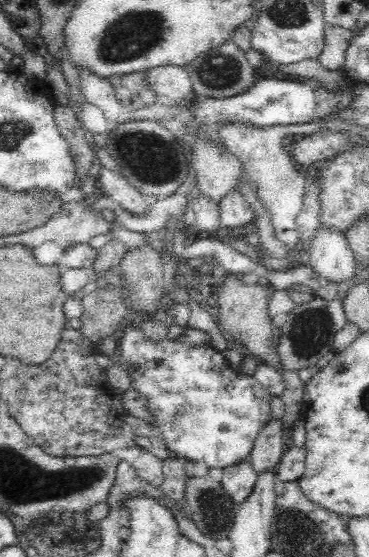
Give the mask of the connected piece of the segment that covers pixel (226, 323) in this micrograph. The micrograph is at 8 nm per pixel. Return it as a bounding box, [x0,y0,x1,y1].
[218,273,282,369]

